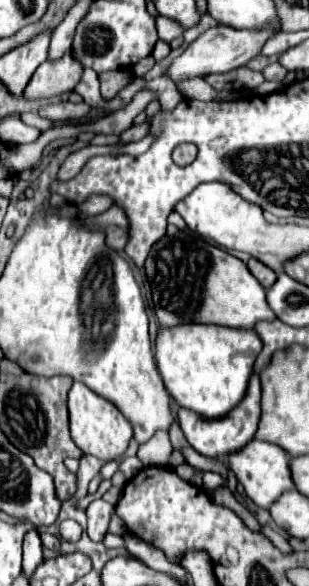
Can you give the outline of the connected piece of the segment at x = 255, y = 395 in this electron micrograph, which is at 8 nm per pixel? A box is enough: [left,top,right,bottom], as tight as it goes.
[178,374,260,458]

